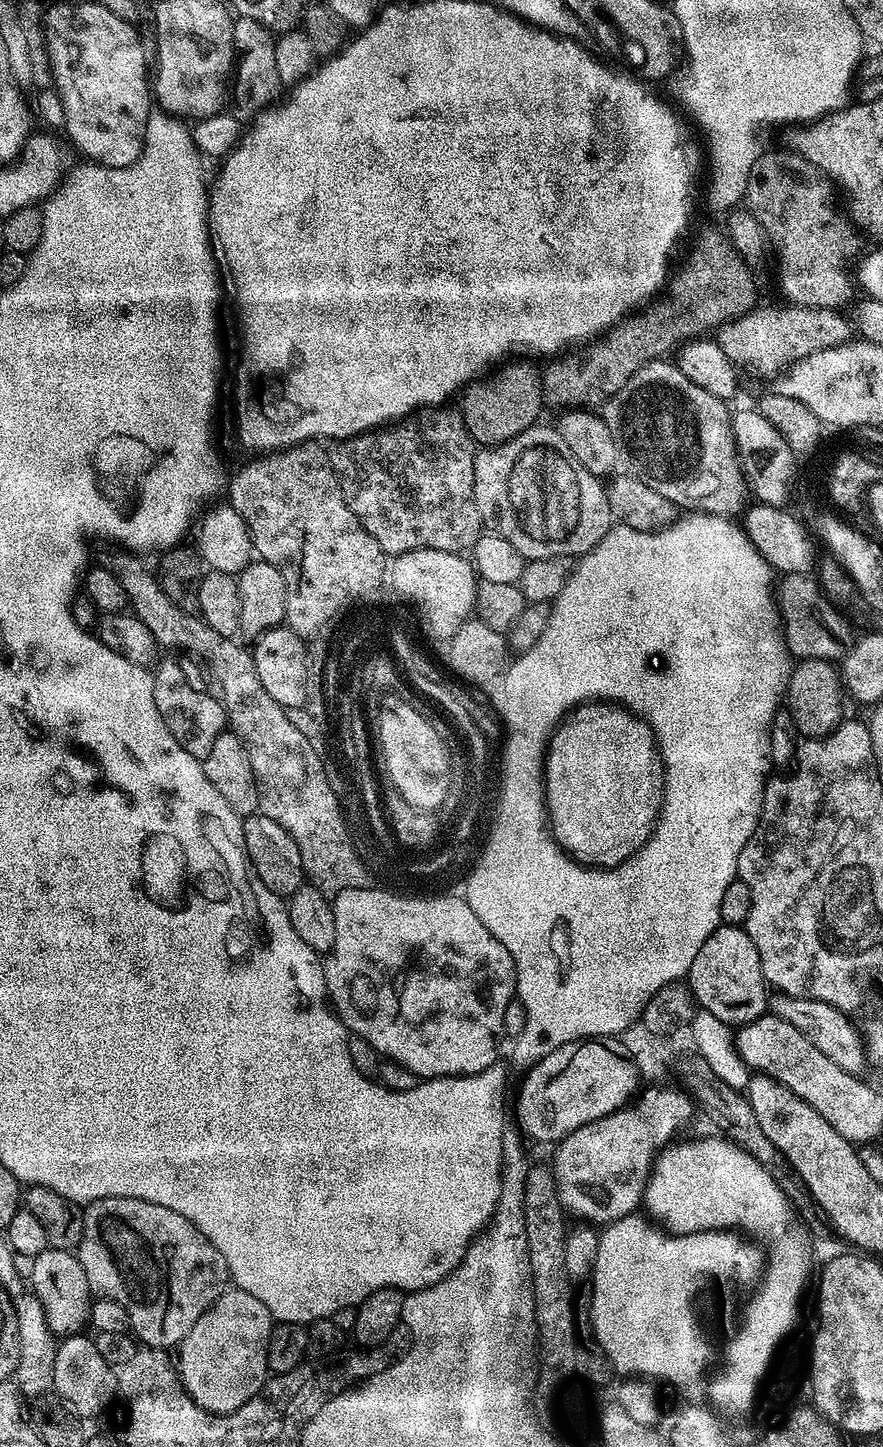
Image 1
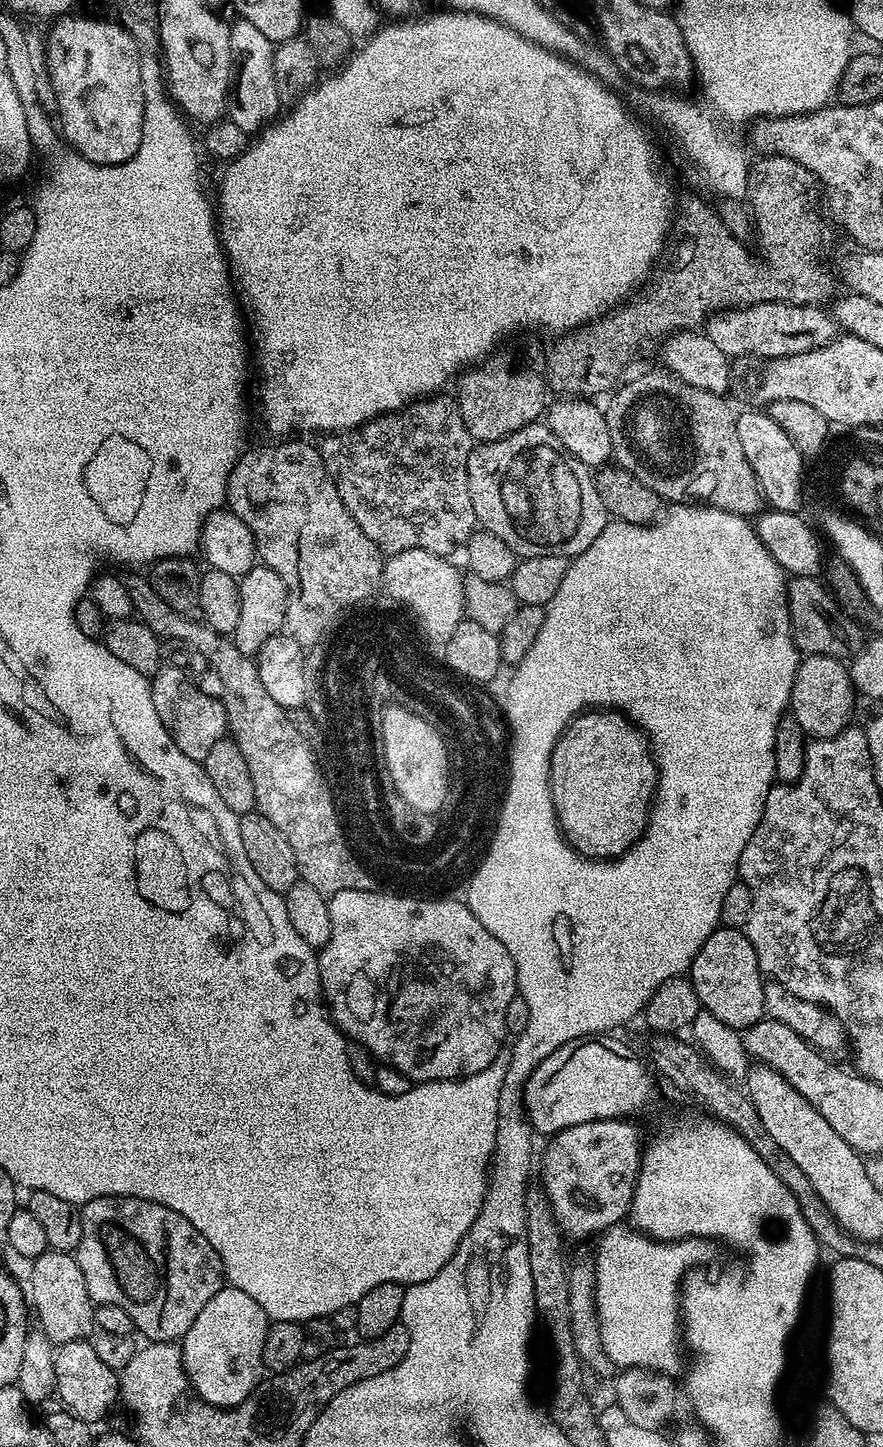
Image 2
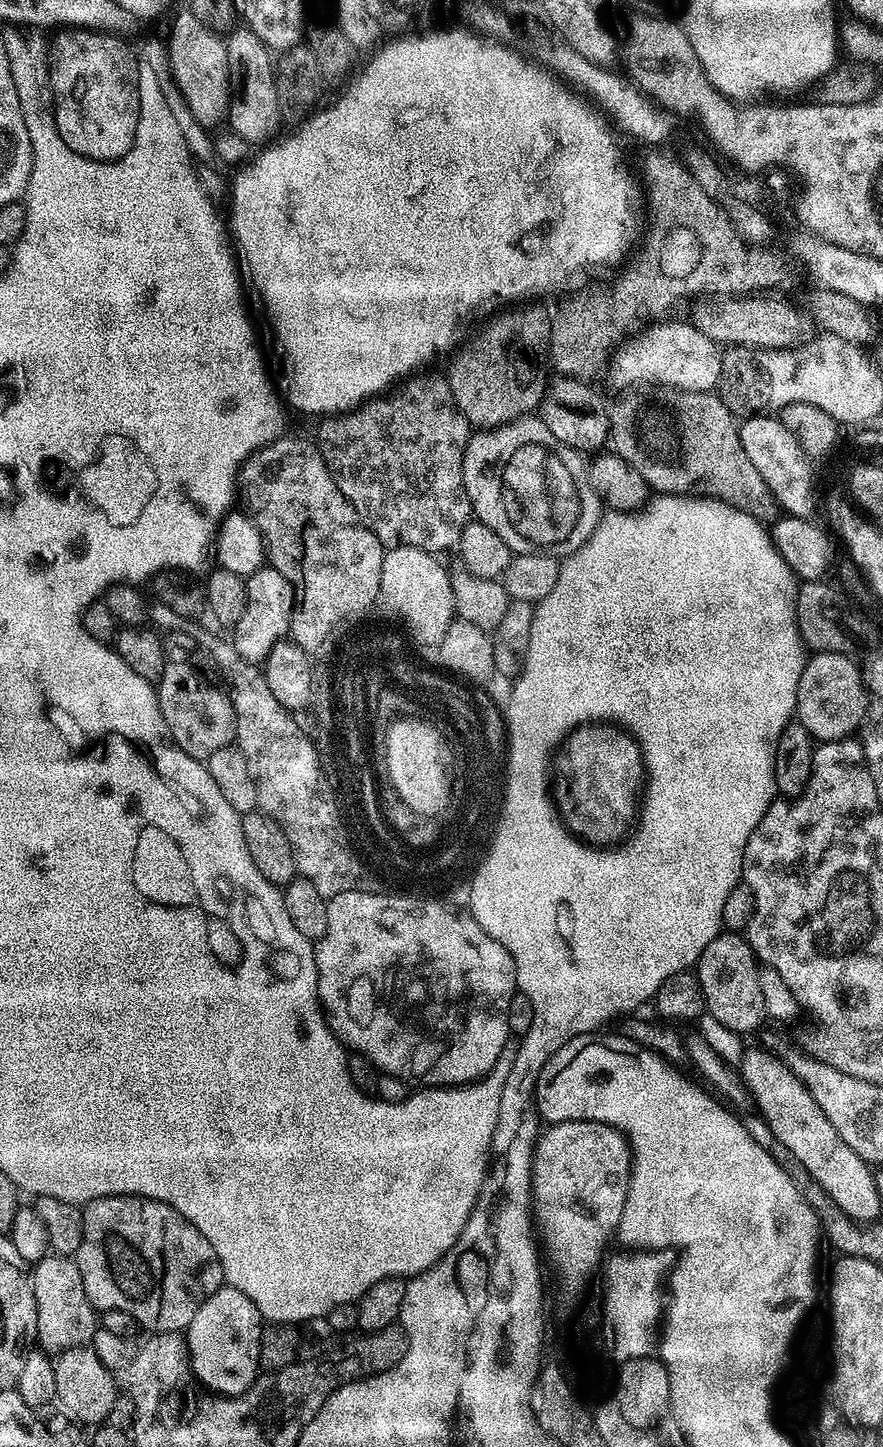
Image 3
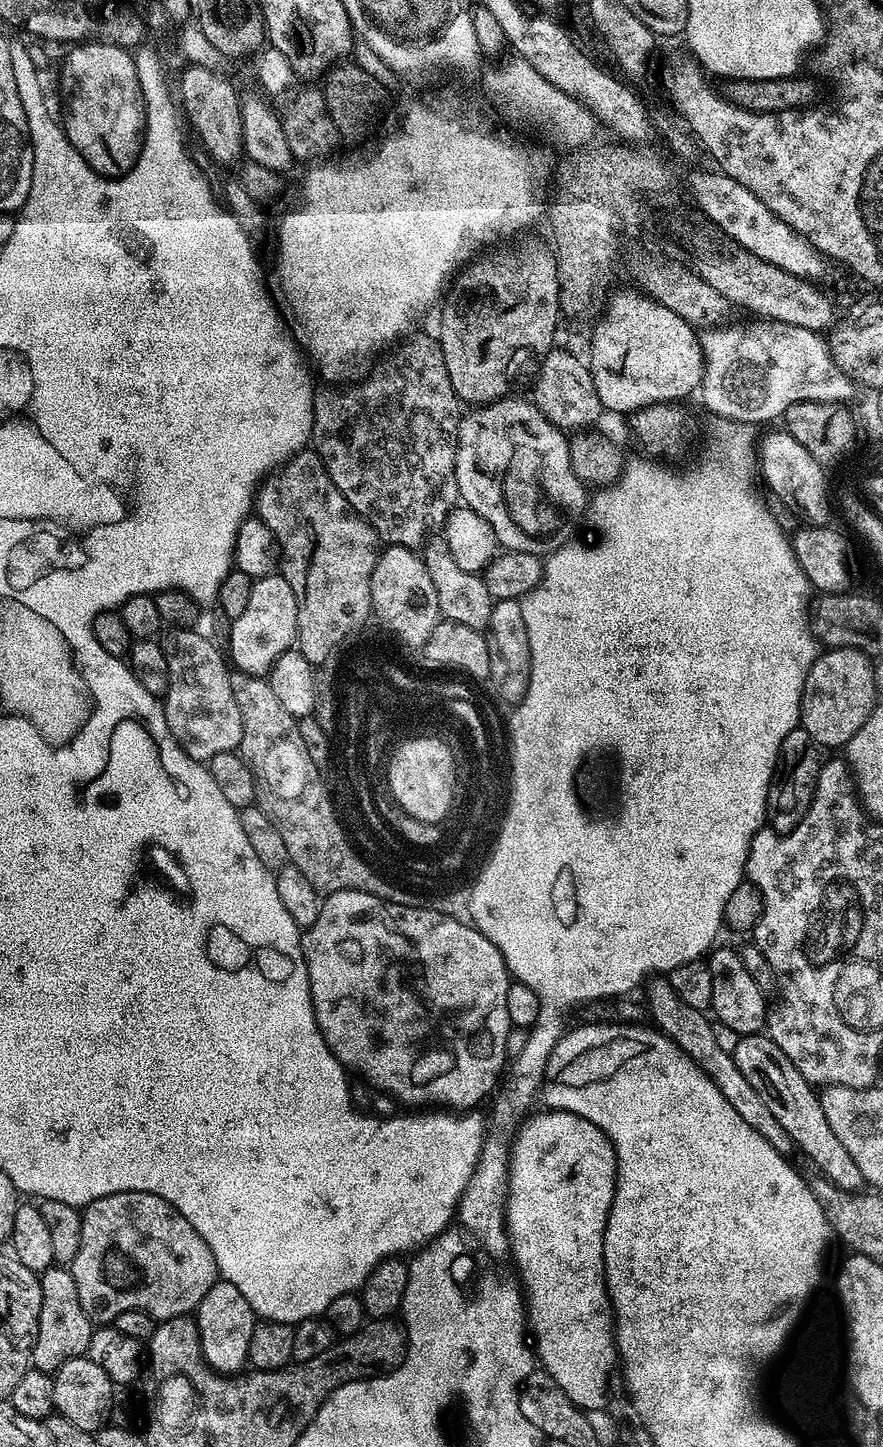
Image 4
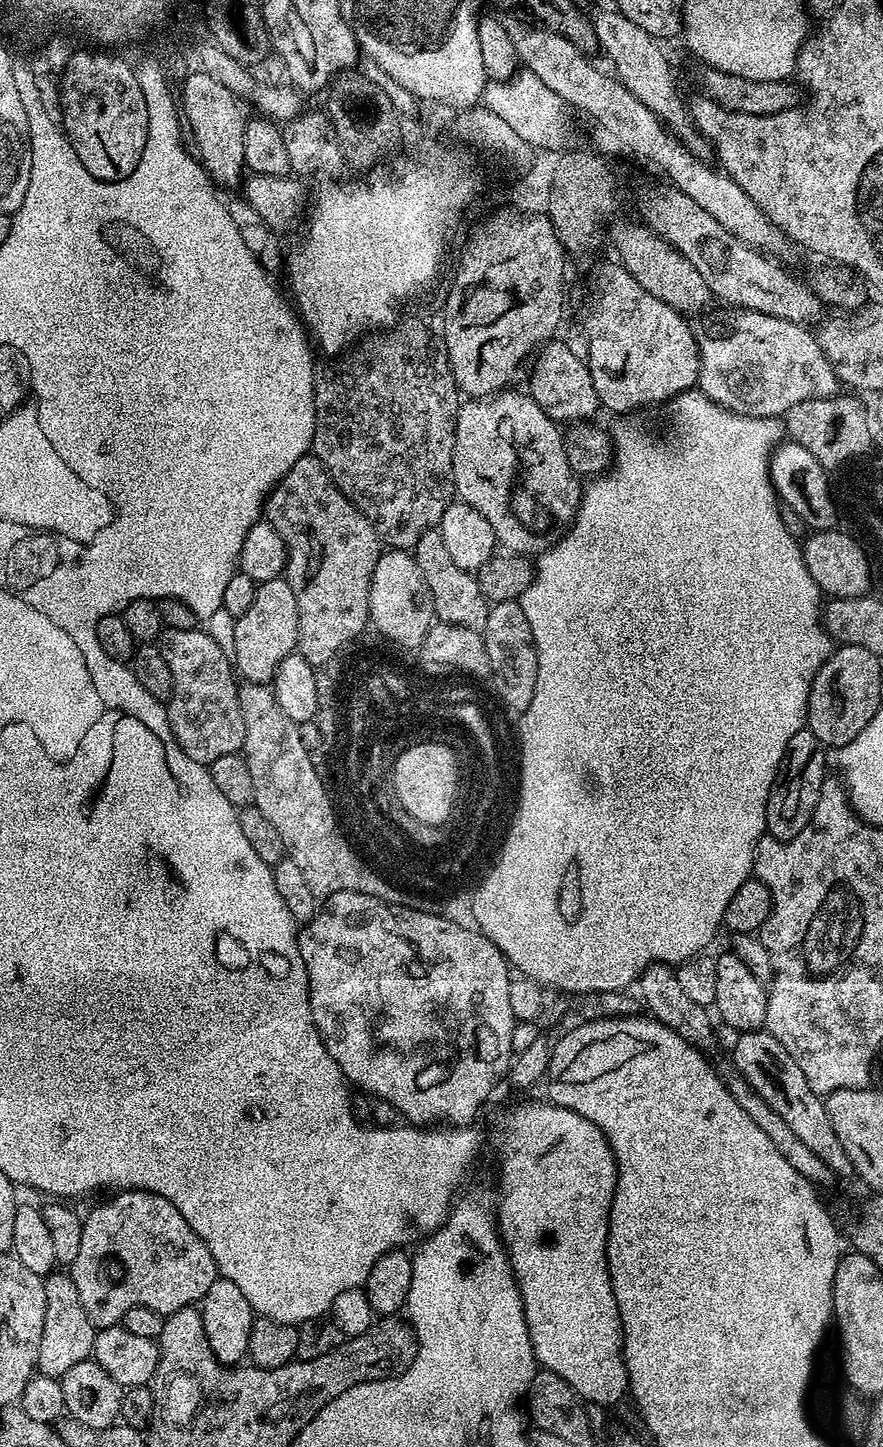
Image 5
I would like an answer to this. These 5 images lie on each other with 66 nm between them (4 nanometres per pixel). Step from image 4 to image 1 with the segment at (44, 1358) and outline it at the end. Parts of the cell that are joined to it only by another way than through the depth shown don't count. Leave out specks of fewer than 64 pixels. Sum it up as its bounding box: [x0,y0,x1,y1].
[31,1248,94,1338]

